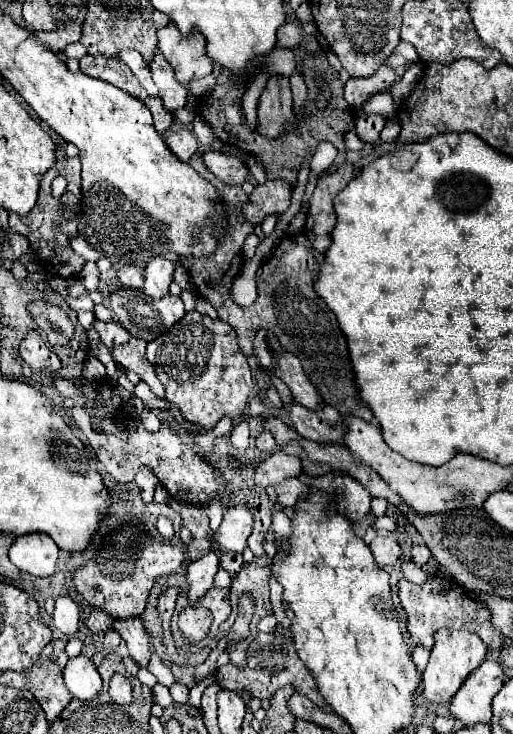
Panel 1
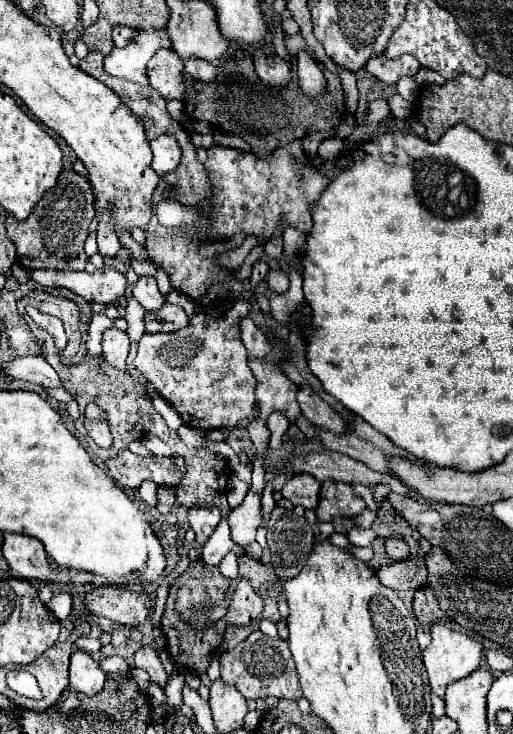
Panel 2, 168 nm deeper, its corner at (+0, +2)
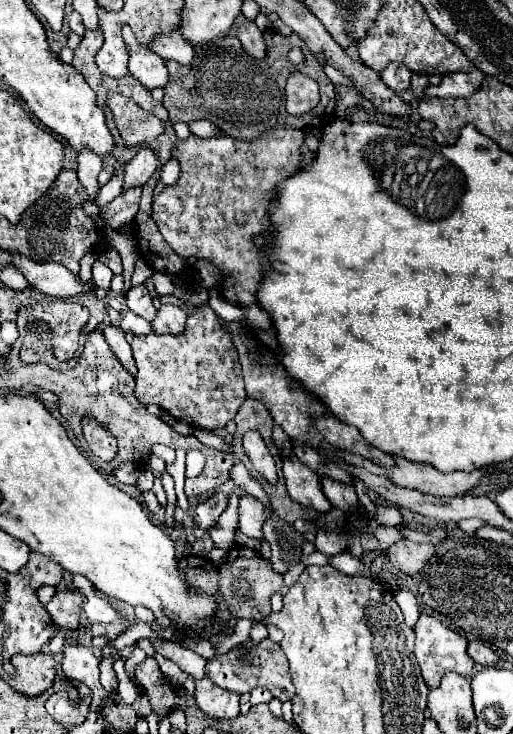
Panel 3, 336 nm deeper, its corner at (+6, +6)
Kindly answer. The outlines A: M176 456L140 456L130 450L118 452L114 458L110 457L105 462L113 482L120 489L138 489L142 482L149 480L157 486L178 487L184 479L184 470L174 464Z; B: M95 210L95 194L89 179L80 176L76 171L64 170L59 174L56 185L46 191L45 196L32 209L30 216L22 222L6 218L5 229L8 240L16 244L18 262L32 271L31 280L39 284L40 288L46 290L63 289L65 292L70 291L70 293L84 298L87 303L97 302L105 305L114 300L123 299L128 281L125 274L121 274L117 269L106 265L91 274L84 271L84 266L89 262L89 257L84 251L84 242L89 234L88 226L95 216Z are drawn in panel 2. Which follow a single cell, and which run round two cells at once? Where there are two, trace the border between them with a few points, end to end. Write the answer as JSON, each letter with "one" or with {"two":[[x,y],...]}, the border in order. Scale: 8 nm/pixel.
{"A":"one","B":{"two":[[32,271],[36,268],[83,271]]}}

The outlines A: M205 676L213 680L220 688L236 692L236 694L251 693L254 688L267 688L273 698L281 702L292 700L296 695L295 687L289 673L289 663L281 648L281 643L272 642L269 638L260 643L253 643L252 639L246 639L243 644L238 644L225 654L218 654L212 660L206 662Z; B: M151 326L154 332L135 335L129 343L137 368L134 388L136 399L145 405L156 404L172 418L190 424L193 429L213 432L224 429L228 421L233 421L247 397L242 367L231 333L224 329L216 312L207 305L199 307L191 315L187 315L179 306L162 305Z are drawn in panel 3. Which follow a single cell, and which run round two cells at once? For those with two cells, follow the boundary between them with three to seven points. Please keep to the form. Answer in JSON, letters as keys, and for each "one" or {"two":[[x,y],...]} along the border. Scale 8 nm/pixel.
{"A":"one","B":{"two":[[188,315],[184,329],[178,334],[165,335],[154,333]]}}

